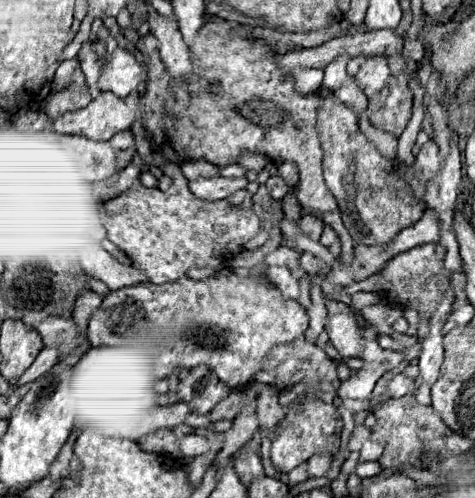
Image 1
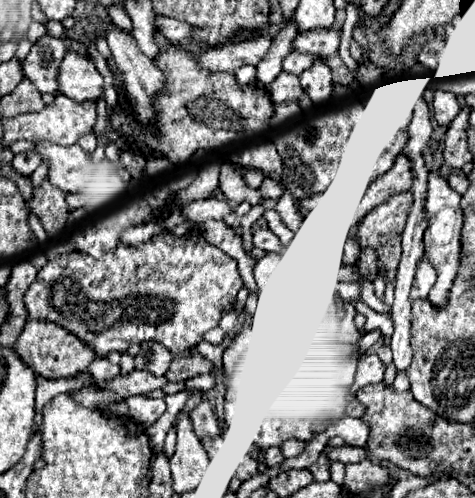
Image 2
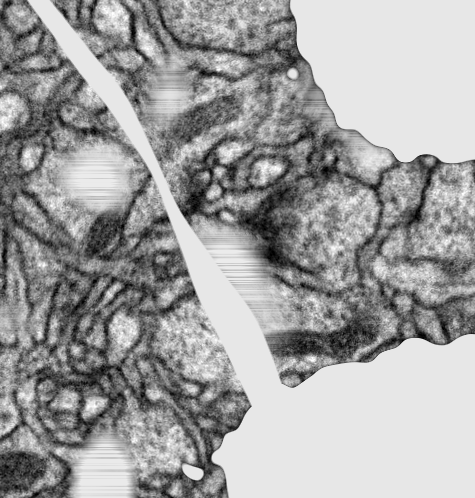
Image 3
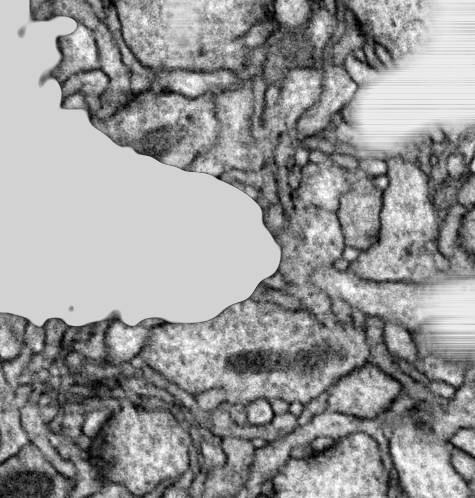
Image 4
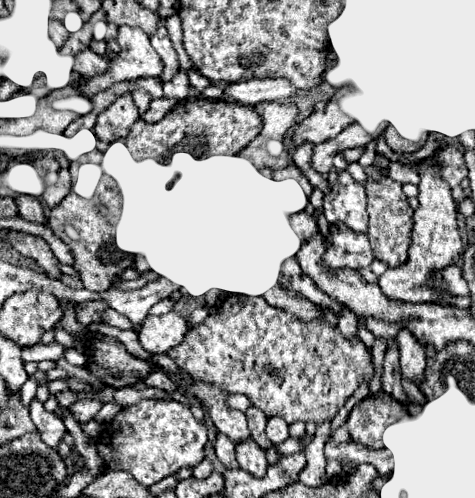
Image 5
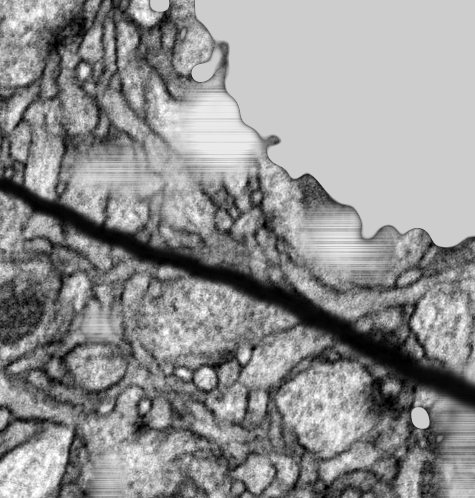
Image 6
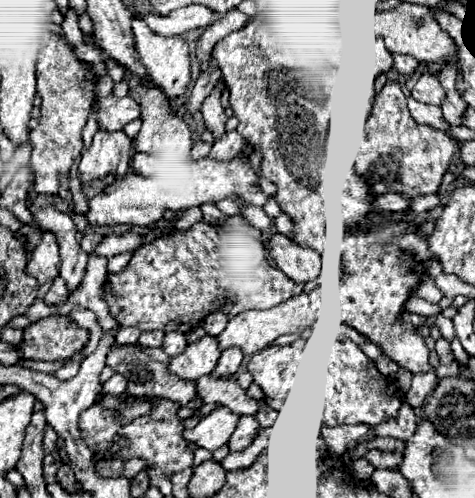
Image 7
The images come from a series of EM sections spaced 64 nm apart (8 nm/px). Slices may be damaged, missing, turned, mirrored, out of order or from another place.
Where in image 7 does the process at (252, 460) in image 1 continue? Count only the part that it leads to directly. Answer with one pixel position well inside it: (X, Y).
(231, 357)

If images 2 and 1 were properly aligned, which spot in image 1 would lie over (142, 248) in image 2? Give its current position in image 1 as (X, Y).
(204, 280)

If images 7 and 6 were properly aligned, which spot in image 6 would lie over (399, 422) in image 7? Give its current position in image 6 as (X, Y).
(394, 441)

